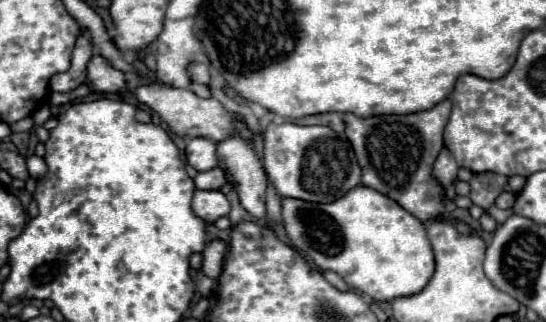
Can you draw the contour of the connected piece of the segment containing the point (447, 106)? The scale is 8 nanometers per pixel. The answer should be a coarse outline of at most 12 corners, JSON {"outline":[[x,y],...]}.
{"outline":[[451,100],[405,116],[343,114],[361,182],[421,222]]}

